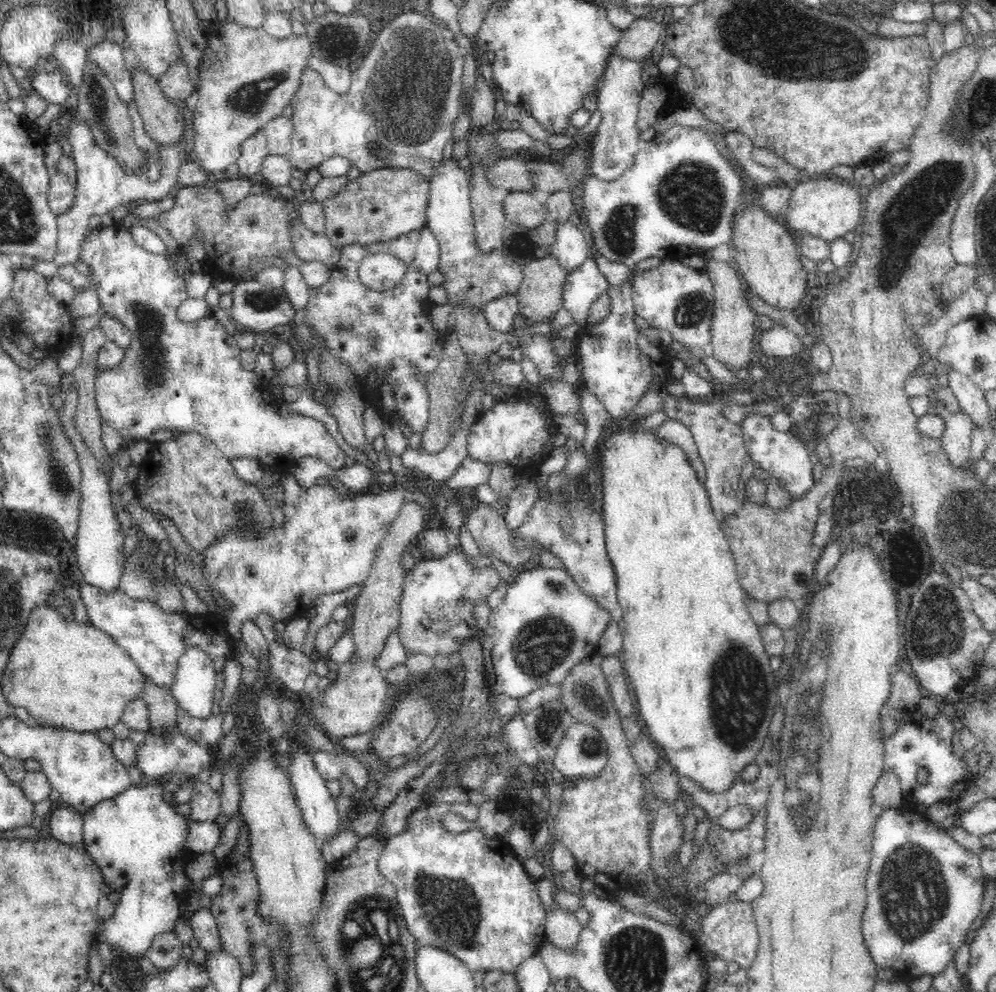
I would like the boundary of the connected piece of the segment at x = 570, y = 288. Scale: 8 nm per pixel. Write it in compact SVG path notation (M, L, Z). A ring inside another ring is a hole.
M589 256L578 268L568 274L564 284L562 306L566 307L574 323L584 326L592 303L609 286L593 256Z

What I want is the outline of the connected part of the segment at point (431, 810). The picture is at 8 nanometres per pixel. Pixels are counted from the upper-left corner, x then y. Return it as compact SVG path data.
M438 802L424 806L410 815L407 827L386 841L377 865L394 886L397 900L402 909L410 935L421 946L432 945L445 948L450 954L462 960L472 974L476 972L499 971L515 974L516 968L528 955L539 951L545 942L547 913L538 894L536 881L530 877L511 846L506 846L506 860L500 852L488 846L488 837L479 829L466 830L462 834L448 832L440 820L444 814L454 812L466 820L476 820L479 806L472 803Z

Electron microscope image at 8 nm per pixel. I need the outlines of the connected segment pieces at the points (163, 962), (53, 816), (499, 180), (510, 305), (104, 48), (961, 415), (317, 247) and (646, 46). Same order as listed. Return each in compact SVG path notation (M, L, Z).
M175 932L160 934L154 938L146 957L160 971L168 971L177 966L184 956L184 944L177 938Z
M66 804L56 805L47 819L51 836L64 843L83 842L83 817Z
M500 158L488 166L486 177L494 188L506 188L509 191L534 192L534 179L528 169L529 160L525 158Z
M504 294L492 298L484 307L485 317L494 330L502 334L512 332L519 324L518 297Z
M105 38L88 50L87 60L101 68L115 85L118 97L126 104L134 101L133 78L123 64L122 49L115 39Z
M958 410L954 416L946 417L946 430L939 440L942 443L942 449L946 452L946 457L954 467L970 467L973 426L971 418L961 410Z
M289 218L291 224L292 241L294 252L306 262L321 262L329 269L333 269L339 262L339 248L323 233L314 234L305 228L303 223Z
M659 16L634 20L632 25L624 30L620 42L613 48L613 54L647 62L656 42L660 40L660 32L664 25Z

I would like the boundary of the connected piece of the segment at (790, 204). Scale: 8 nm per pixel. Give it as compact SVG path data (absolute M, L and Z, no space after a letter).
M806 178L802 182L796 184L792 183L777 183L772 188L765 188L760 196L760 207L764 208L768 214L776 216L779 210L784 206L788 207L788 212L785 214L788 228L794 230L796 235L799 235L801 231L809 233L808 236L814 236L821 238L827 243L836 241L842 238L847 232L855 232L859 230L862 217L862 196L858 195L858 187L852 184L849 180L844 182L842 178Z

